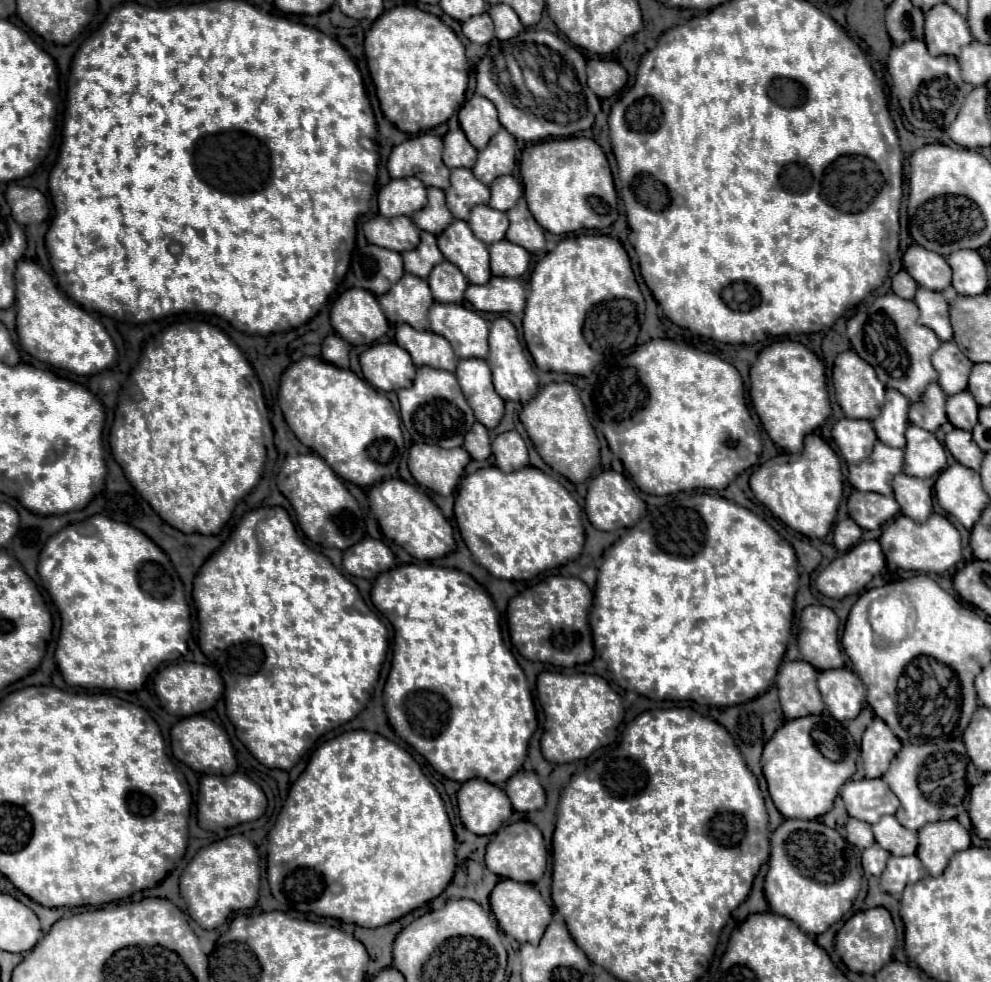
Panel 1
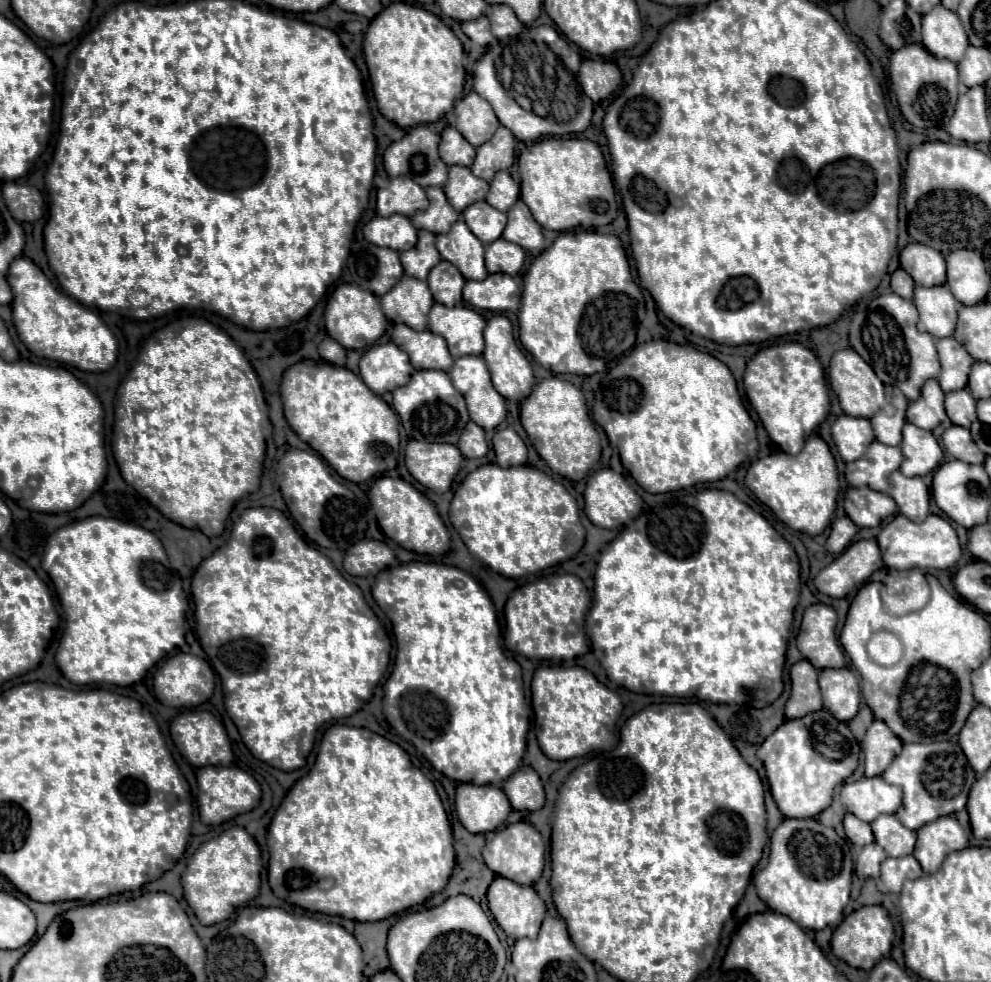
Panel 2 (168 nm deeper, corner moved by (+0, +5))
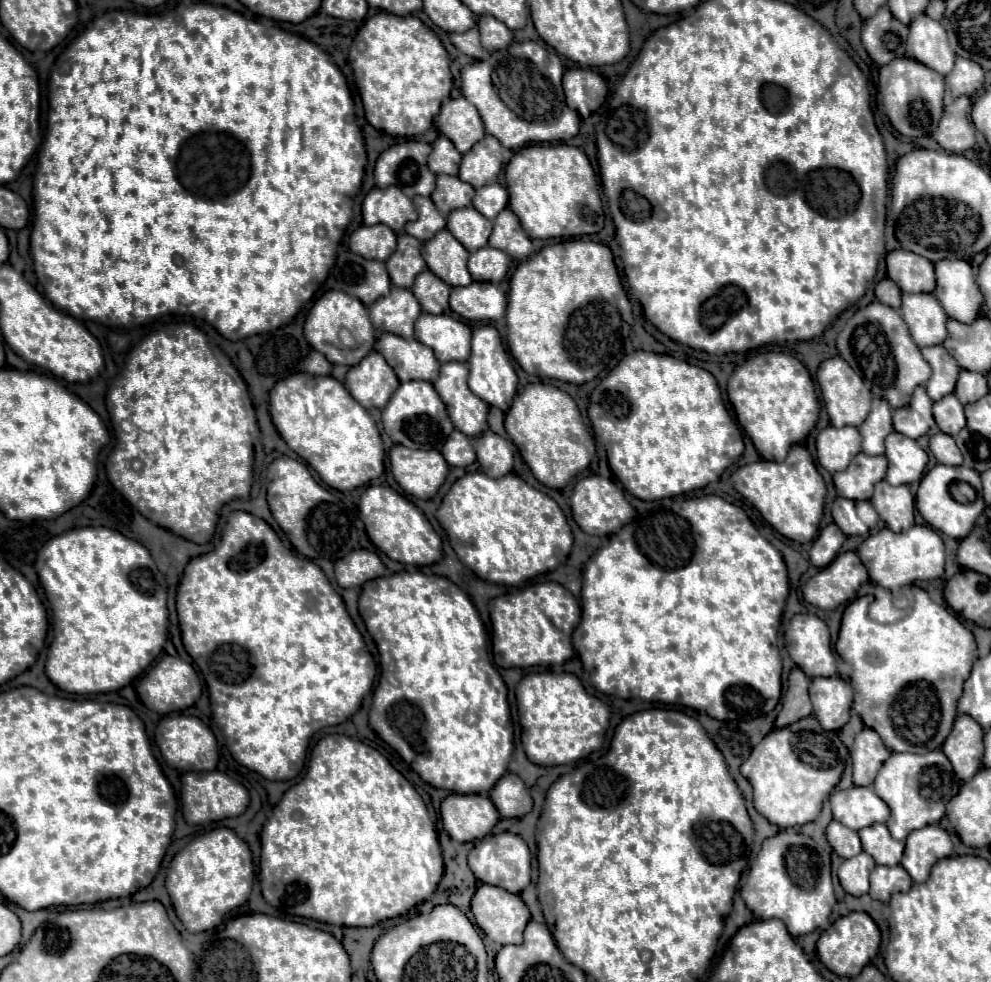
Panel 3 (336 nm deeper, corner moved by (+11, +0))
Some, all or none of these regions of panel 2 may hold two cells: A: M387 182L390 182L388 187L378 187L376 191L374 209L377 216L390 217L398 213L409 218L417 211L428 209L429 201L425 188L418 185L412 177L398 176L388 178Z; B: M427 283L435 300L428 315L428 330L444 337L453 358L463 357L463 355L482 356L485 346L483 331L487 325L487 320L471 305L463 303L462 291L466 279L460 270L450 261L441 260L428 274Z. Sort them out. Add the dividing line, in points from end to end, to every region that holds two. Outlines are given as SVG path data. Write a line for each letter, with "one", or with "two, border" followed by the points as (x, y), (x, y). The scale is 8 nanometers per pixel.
A: one
B: two, border (435, 302), (441, 302), (449, 306), (462, 303)

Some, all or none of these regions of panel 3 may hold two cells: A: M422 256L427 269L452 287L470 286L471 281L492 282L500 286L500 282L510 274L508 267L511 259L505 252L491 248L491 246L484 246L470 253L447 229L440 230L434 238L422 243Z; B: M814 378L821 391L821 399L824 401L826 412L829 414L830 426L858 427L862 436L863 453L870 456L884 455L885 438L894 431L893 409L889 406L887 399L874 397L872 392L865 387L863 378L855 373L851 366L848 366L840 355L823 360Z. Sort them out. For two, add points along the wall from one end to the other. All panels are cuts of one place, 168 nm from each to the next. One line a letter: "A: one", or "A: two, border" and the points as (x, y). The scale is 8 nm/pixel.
A: two, border (470, 253), (466, 267), (472, 280)
B: two, border (873, 396), (866, 417), (857, 426)

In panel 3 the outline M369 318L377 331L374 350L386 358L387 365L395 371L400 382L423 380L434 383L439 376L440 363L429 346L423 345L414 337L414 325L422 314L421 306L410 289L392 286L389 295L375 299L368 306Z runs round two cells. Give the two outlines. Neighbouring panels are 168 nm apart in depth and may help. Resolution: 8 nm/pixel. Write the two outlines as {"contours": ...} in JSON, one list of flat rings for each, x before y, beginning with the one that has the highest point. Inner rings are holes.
{"contours":[[[392,286,389,295,375,299,368,306,368,313,377,333,410,339,414,337,414,325,422,310,410,289]],[[390,333,377,334,374,350,386,358,400,382,423,380,434,383,440,363,429,346,413,338,401,338]]]}

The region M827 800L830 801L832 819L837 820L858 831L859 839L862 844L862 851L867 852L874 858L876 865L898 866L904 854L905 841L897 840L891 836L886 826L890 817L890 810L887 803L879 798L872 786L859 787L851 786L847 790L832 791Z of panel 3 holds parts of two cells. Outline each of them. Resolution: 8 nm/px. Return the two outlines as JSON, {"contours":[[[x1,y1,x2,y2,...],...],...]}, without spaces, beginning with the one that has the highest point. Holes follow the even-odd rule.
{"contours":[[[854,785,847,790,834,790,827,797,827,800,830,801,832,819,851,828,851,830,861,831,866,826,872,826,875,823,886,823,890,817,889,806,883,802,883,799,879,798,872,786,859,787]],[[875,823,858,831,862,851,874,858,876,865,898,866,904,854,905,841,891,836,886,823]]]}

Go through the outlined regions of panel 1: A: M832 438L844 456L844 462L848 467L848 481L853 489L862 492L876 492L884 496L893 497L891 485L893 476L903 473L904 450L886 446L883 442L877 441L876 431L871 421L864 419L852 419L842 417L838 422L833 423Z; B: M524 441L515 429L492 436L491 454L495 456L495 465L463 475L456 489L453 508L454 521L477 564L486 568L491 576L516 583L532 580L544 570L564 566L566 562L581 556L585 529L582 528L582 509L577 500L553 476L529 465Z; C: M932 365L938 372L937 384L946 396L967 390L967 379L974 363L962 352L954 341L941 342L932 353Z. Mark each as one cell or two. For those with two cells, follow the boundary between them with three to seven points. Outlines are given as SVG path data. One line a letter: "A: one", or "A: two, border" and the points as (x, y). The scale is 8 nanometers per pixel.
A: two, border (877, 441), (865, 459), (849, 465)
B: two, border (495, 464), (506, 472), (529, 465)
C: one

